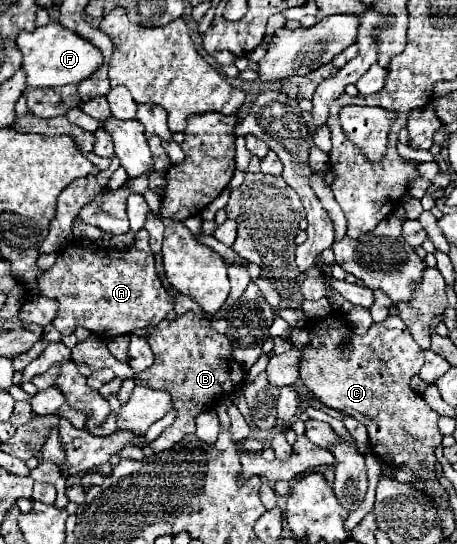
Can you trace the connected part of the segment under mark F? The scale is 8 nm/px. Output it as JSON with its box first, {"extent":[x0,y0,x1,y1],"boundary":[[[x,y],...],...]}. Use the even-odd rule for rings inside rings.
{"extent":[16,23,102,87],"boundary":[[[48,23],[36,27],[32,33],[18,33],[16,45],[22,53],[22,69],[26,73],[26,83],[30,87],[62,87],[68,83],[80,83],[90,77],[102,63],[102,53],[70,29],[60,23]]]}

